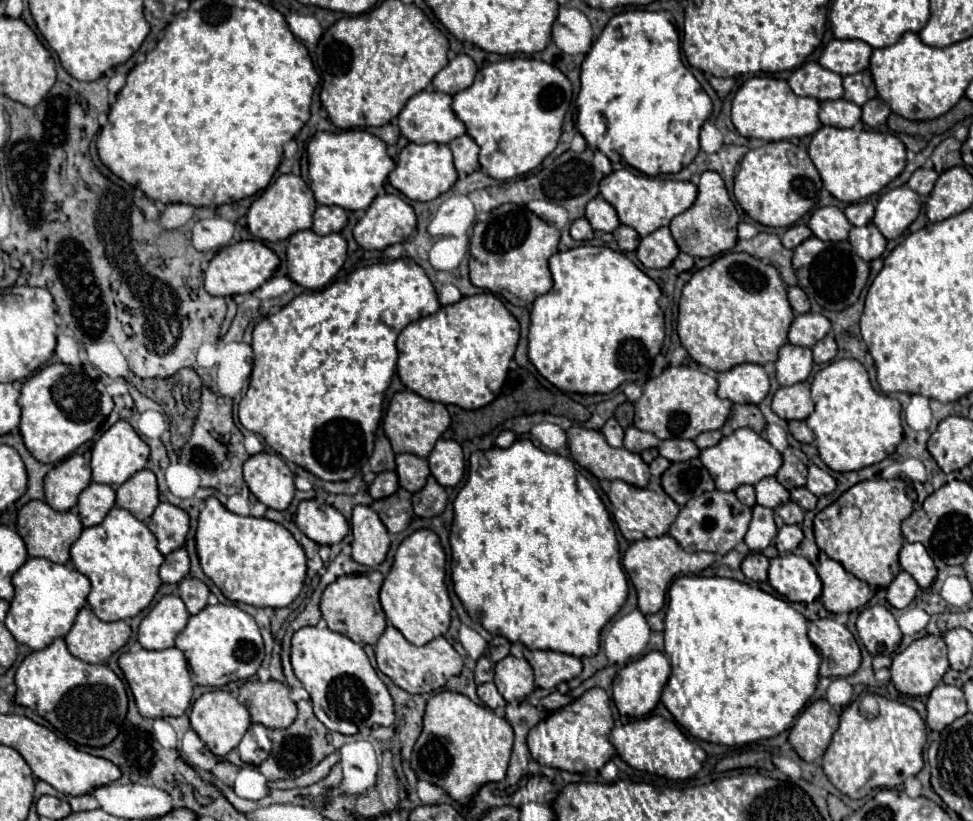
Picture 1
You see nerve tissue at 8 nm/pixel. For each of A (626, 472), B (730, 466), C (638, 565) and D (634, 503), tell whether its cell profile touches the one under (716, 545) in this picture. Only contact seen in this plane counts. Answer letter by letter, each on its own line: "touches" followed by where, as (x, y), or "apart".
A: apart
B: touches (723, 490)
C: touches (690, 551)
D: touches (673, 521)

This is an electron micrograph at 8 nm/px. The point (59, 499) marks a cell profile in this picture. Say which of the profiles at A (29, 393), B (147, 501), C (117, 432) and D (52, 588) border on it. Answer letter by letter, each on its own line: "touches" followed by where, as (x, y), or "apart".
A: touches (64, 459)
B: apart
C: touches (90, 469)
D: apart

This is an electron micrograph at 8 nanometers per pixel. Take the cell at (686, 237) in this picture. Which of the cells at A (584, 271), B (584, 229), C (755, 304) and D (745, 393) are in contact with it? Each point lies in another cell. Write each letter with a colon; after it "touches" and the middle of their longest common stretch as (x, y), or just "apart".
A: apart
B: apart
C: touches (722, 253)
D: apart

